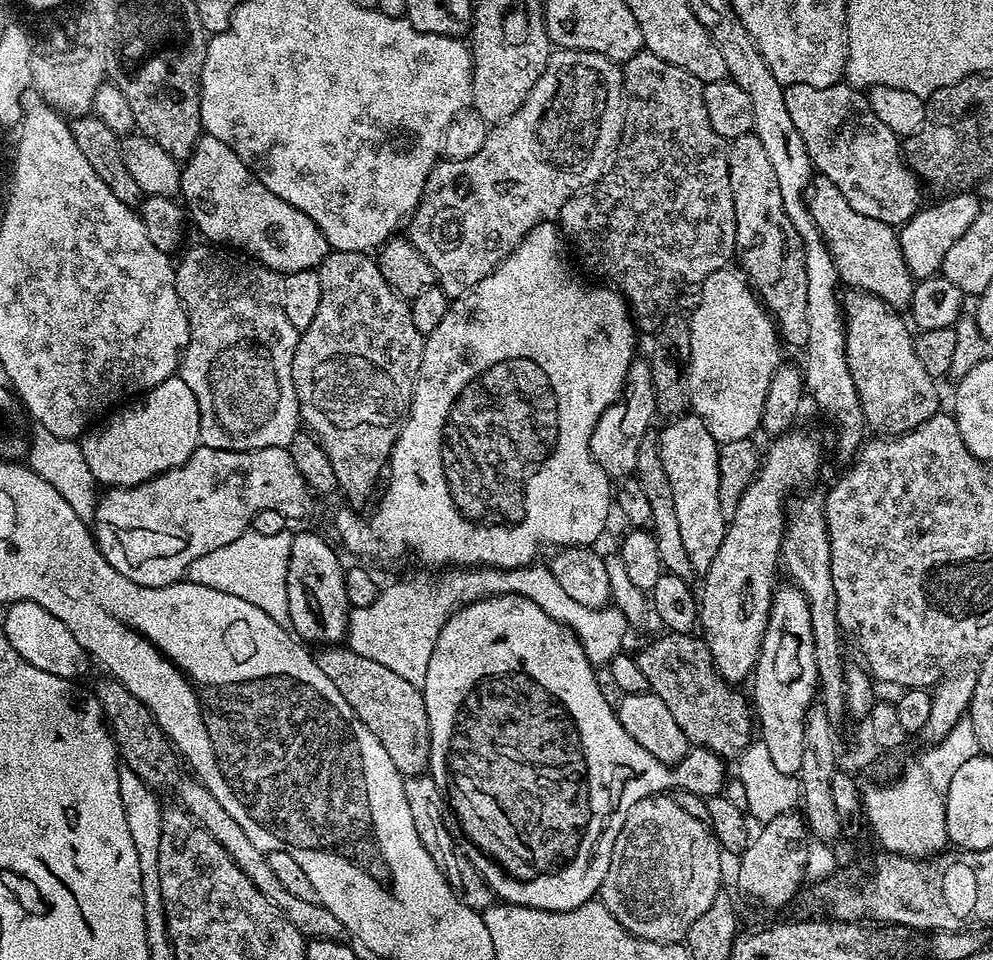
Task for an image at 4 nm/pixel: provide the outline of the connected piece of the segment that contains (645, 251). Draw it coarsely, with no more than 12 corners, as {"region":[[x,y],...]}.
{"region":[[623,61],[614,170],[559,227],[655,334],[737,255],[704,81]]}

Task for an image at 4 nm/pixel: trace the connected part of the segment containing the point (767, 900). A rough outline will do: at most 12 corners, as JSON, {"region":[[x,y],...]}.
{"region":[[799,811],[765,823],[739,853],[736,884],[768,908],[806,880]]}

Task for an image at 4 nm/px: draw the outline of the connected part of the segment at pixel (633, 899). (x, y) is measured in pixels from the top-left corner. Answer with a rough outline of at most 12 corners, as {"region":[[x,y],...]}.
{"region":[[671,795],[630,806],[598,899],[681,943],[722,891],[721,846]]}

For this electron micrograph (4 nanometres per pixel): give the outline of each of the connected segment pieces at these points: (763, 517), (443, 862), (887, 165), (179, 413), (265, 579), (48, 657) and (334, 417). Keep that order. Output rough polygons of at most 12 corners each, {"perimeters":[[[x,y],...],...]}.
{"perimeters":[[[789,430],[702,573],[698,628],[726,683],[751,677],[781,563],[788,492],[820,472]],[[421,774],[405,779],[422,846],[452,893],[475,912],[492,907],[487,880],[444,833],[444,793]],[[847,82],[790,84],[786,111],[858,214],[903,226],[921,181]],[[178,374],[79,443],[97,483],[132,487],[200,446]],[[243,532],[194,558],[193,584],[288,628],[293,533]],[[25,600],[2,630],[30,666],[71,681],[90,657],[66,622]],[[329,251],[292,373],[350,503],[373,499],[426,338],[369,253]]]}

